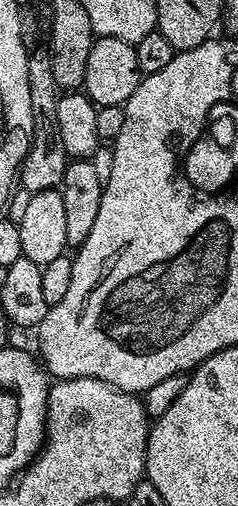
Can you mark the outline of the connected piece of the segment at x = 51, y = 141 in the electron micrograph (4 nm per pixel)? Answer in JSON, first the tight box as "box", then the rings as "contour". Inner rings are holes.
{"box":[17,50,69,191],"contour":[[[32,50],[27,57],[29,65],[29,105],[33,105],[33,137],[31,148],[19,166],[17,183],[20,188],[36,191],[53,191],[62,184],[69,162],[64,145],[61,143],[61,126],[57,125],[57,105],[61,88],[53,81],[53,65],[50,50]]]}

